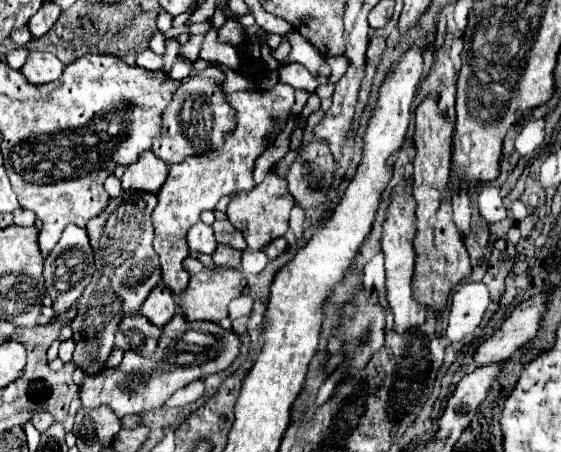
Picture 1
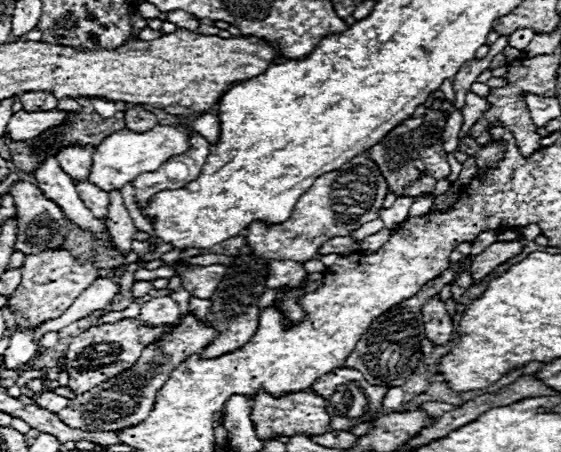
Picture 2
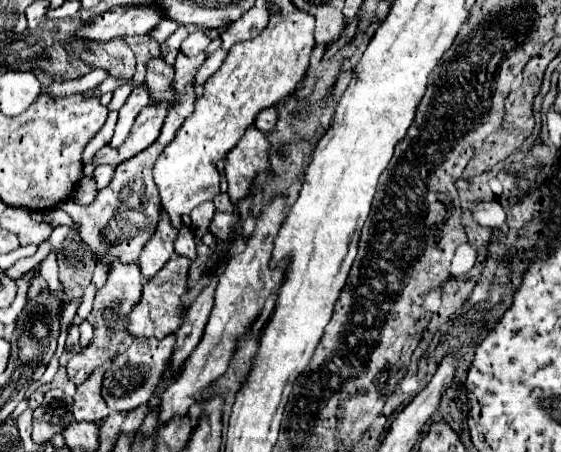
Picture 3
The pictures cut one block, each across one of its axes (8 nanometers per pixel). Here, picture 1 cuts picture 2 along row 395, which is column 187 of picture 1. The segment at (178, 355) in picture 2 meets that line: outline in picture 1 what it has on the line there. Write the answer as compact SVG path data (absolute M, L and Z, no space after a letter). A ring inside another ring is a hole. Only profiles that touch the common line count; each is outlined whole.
M188 80L178 88L174 100L164 112L162 136L154 140L152 152L168 166L186 160L186 156L208 154L222 148L224 138L236 128L236 110L226 102L226 94L206 80Z

